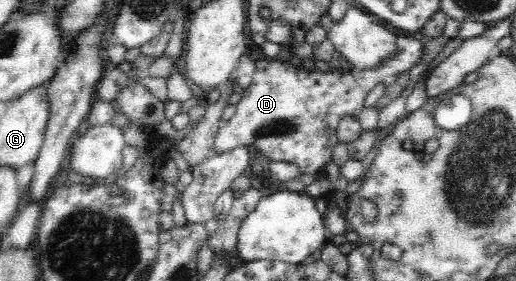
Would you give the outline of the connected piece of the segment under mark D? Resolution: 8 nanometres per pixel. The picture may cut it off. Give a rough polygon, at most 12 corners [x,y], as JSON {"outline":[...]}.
{"outline":[[397,37],[374,70],[257,60],[212,154],[248,146],[324,175],[337,123],[408,73],[423,43]]}

